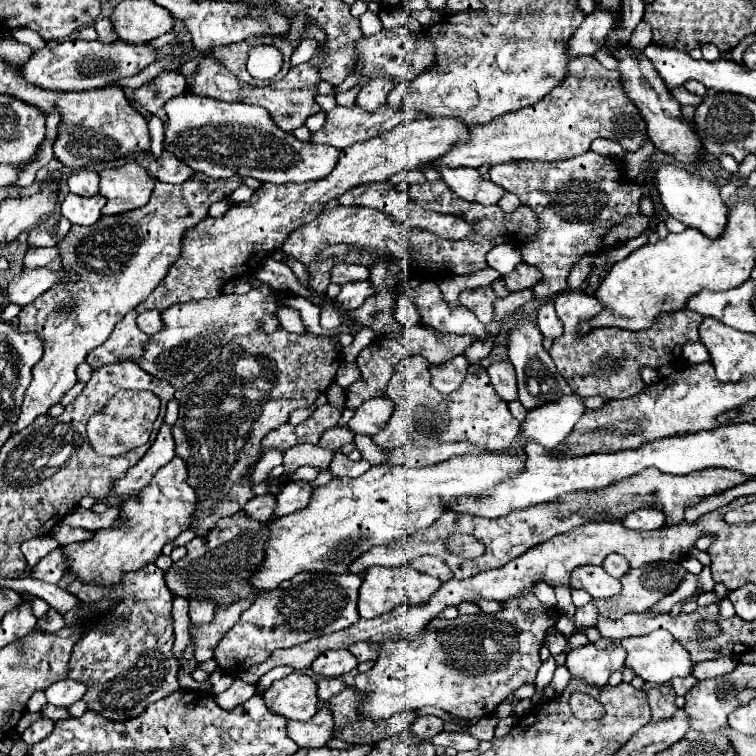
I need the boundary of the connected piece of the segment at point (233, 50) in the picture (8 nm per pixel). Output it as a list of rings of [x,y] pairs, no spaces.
[[[260,38],[260,42],[250,40],[250,42],[232,44],[232,46],[220,46],[220,48],[214,50],[214,56],[216,56],[230,72],[234,72],[242,82],[248,82],[248,84],[252,84],[252,86],[262,86],[264,82],[252,78],[252,76],[248,74],[248,70],[246,70],[248,52],[250,52],[250,48],[256,46],[256,44],[274,44],[274,42],[278,44],[276,38],[270,38],[270,40],[268,40],[268,38]]]

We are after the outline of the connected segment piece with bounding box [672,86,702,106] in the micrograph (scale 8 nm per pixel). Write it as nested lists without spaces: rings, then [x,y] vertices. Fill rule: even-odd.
[[[676,86],[676,88],[672,90],[672,96],[674,96],[680,104],[692,104],[692,106],[698,106],[698,104],[702,102],[698,96],[692,96],[684,86]]]

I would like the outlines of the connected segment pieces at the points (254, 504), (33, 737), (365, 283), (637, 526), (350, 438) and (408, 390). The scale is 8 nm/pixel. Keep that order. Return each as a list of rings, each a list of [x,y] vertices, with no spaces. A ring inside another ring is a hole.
[[[266,494],[266,496],[254,496],[250,502],[246,502],[244,506],[244,514],[252,520],[258,520],[258,522],[268,522],[270,514],[272,514],[272,502],[274,500],[274,494]]]
[[[42,718],[38,722],[34,722],[24,734],[22,734],[22,740],[28,744],[28,746],[34,746],[38,742],[42,742],[50,732],[52,732],[52,726],[54,722],[50,718]]]
[[[360,280],[360,282],[348,282],[342,286],[340,294],[338,294],[338,304],[344,310],[354,310],[360,308],[364,304],[366,298],[370,298],[376,292],[376,288],[372,286],[370,280]]]
[[[640,508],[628,514],[628,518],[624,518],[622,524],[630,530],[658,530],[666,524],[666,516],[654,508]]]
[[[334,426],[330,430],[326,430],[320,438],[320,446],[326,448],[326,450],[332,450],[332,452],[338,452],[344,444],[348,442],[354,442],[354,432],[350,428],[340,428],[340,426]]]
[[[408,356],[398,362],[386,396],[394,402],[394,412],[388,424],[372,436],[380,448],[410,446],[438,446],[452,442],[472,442],[480,448],[502,450],[510,448],[520,432],[520,422],[510,414],[508,404],[496,394],[486,370],[480,364],[470,364],[466,380],[452,394],[440,394],[430,384],[428,362],[422,356]]]

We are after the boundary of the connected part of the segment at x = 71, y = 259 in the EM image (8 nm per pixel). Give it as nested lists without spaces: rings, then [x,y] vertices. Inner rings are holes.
[[[206,176],[206,182],[190,178],[182,186],[156,182],[152,198],[148,206],[144,206],[144,210],[132,210],[132,214],[118,214],[116,218],[100,218],[96,226],[88,226],[88,228],[86,226],[70,228],[68,238],[64,238],[64,242],[60,242],[58,248],[62,256],[62,266],[66,270],[76,270],[76,274],[80,274],[80,282],[76,286],[56,286],[56,290],[48,290],[48,294],[42,294],[32,304],[24,306],[18,316],[20,330],[34,330],[44,338],[44,358],[32,368],[34,378],[26,390],[22,412],[12,432],[22,432],[26,426],[30,426],[36,420],[36,416],[48,414],[48,410],[60,402],[60,398],[76,384],[76,366],[82,364],[96,346],[108,340],[114,326],[152,294],[162,278],[168,274],[172,262],[180,258],[184,234],[196,228],[206,218],[210,204],[228,198],[240,184],[242,184],[240,176],[232,176],[228,180],[216,180]],[[60,306],[68,306],[74,310],[58,312]]]

